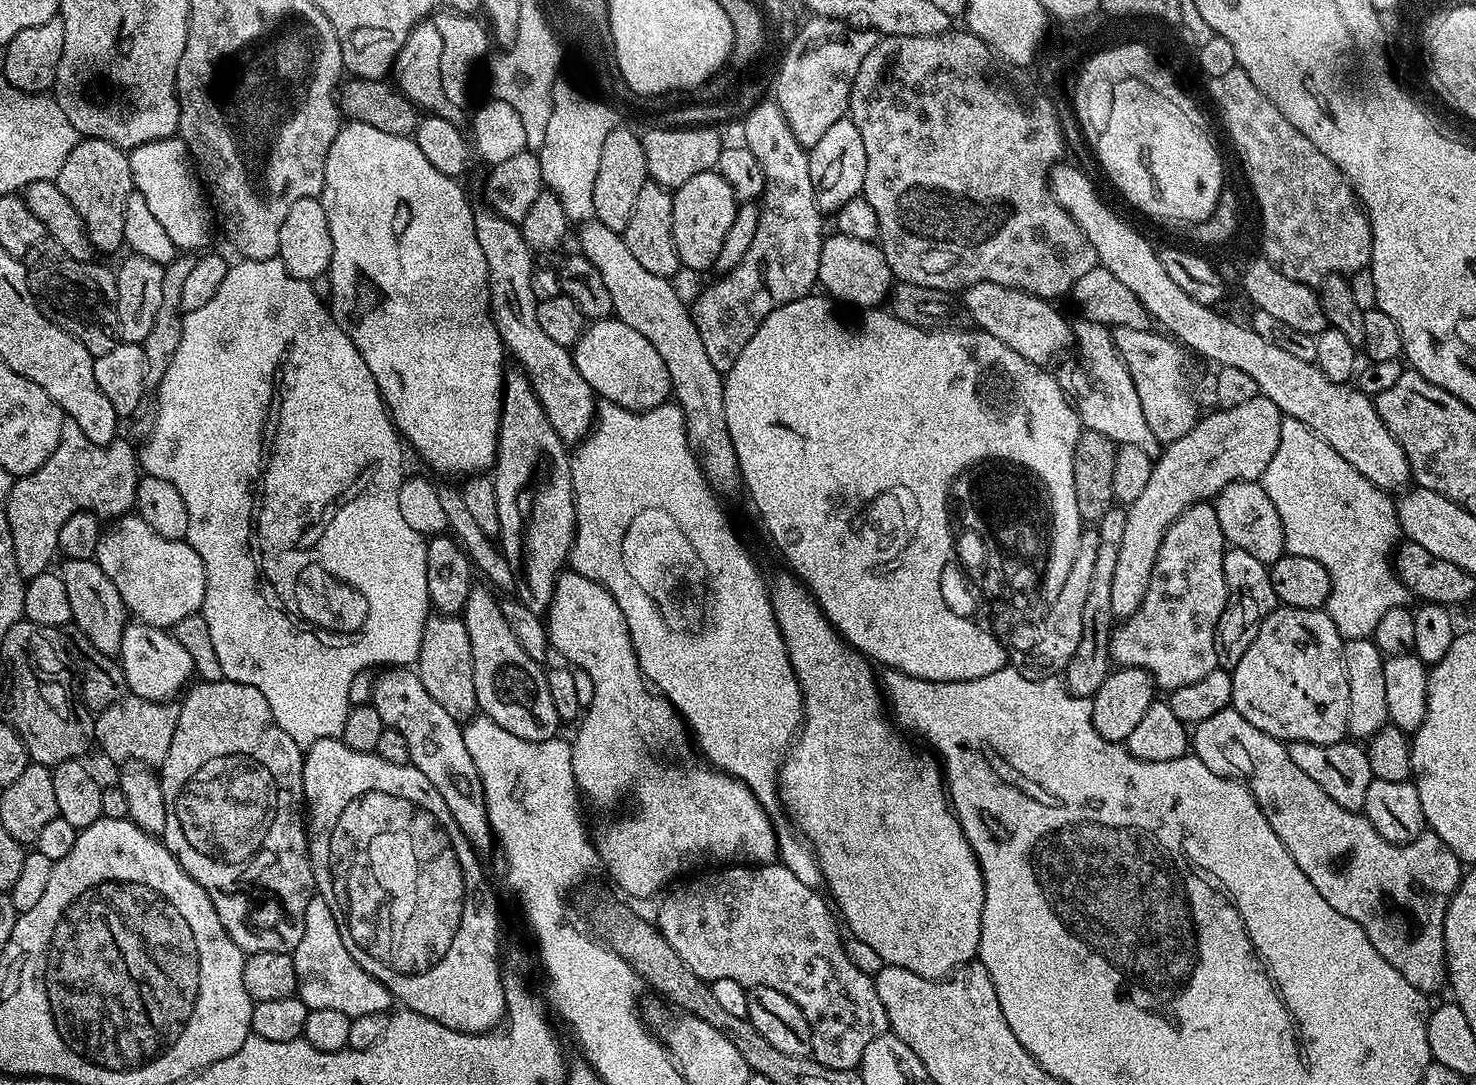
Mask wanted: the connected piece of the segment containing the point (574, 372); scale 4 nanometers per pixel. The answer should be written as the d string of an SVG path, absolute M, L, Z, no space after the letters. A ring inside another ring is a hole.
M480 206L474 211L474 226L478 234L478 246L482 246L482 254L486 254L492 320L496 323L500 340L511 359L513 356L521 364L517 365L528 377L558 438L565 445L579 445L594 427L598 400L572 361L572 352L558 346L558 342L553 342L538 323L538 301L534 298L534 290L530 290L534 253L526 242L521 225L502 218L487 206Z

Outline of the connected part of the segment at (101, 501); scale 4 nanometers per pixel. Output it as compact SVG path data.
M66 418L62 422L62 438L54 454L50 454L50 458L46 458L44 465L34 470L34 474L19 477L8 491L6 518L12 535L14 562L18 562L21 576L31 578L49 571L51 564L48 563L52 555L55 557L58 552L58 533L74 514L90 512L97 518L117 518L131 513L136 506L136 487L139 481L137 449L132 449L123 438L117 438L111 444L90 442L90 438L82 434L78 422Z

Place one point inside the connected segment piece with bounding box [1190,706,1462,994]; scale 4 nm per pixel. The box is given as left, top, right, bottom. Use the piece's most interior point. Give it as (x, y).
(1398, 893)

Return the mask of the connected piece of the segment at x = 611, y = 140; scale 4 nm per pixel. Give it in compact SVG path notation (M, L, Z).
M617 126L614 130L610 130L602 146L602 158L598 158L598 174L594 174L592 198L595 219L610 226L610 230L623 233L626 222L630 220L634 202L638 199L638 193L647 183L649 179L646 154L642 150L640 136L624 126Z

